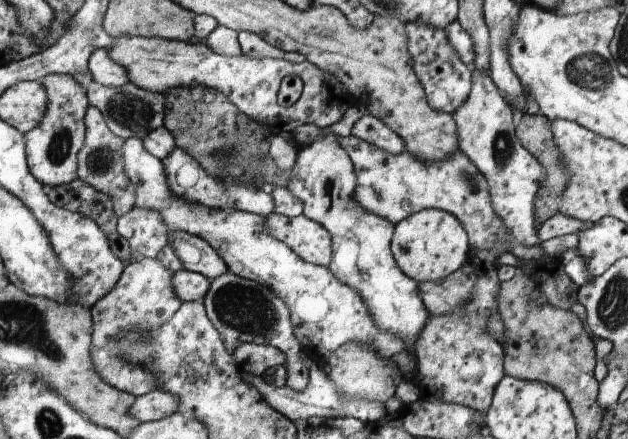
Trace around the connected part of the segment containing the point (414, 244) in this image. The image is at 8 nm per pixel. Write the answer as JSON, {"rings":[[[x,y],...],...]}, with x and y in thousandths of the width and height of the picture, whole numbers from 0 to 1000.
{"rings":[[[672,476],[631,510],[623,567],[631,599],[666,645],[702,640],[734,610],[745,588],[745,540],[739,510],[709,478]]]}

